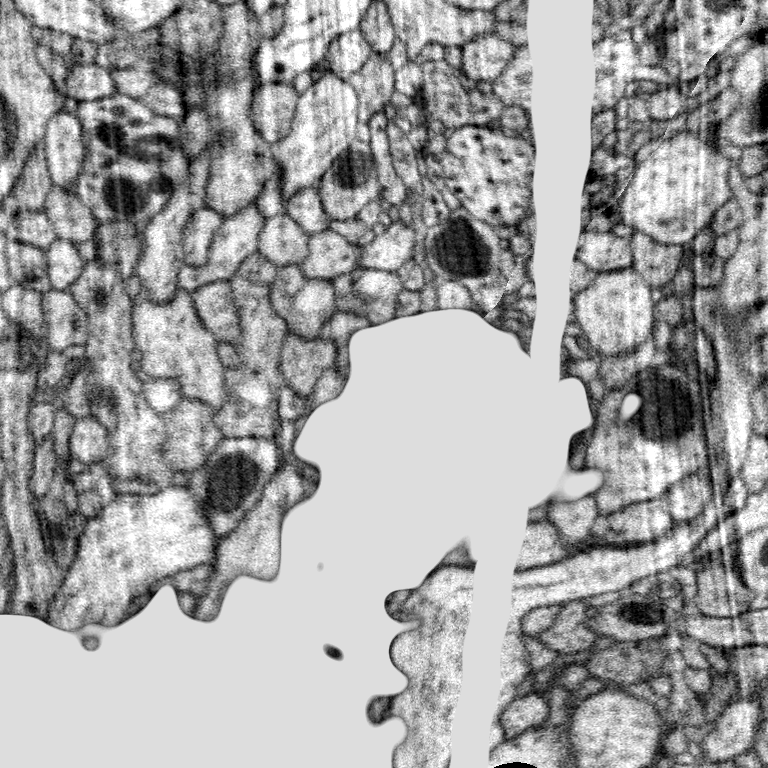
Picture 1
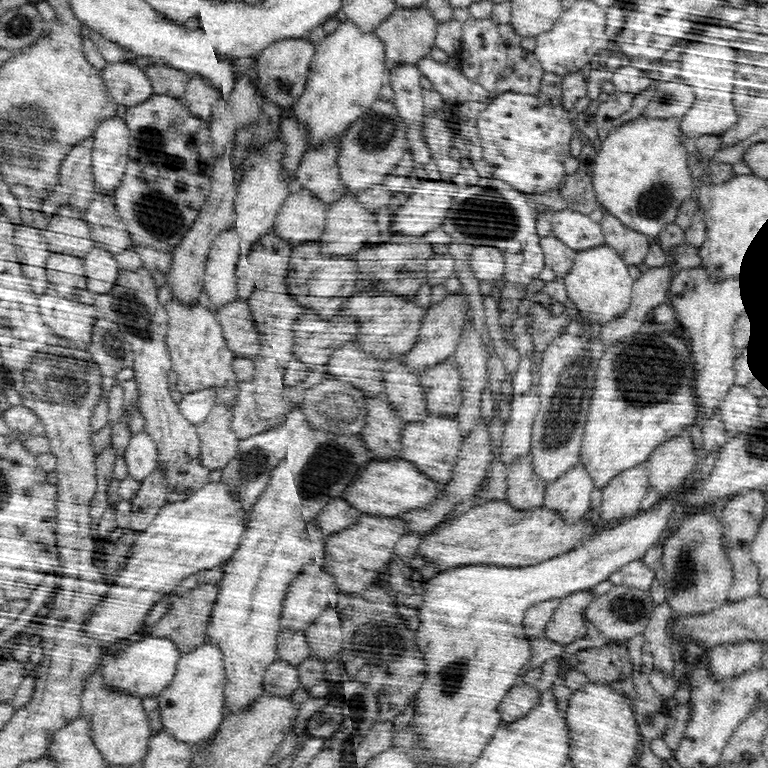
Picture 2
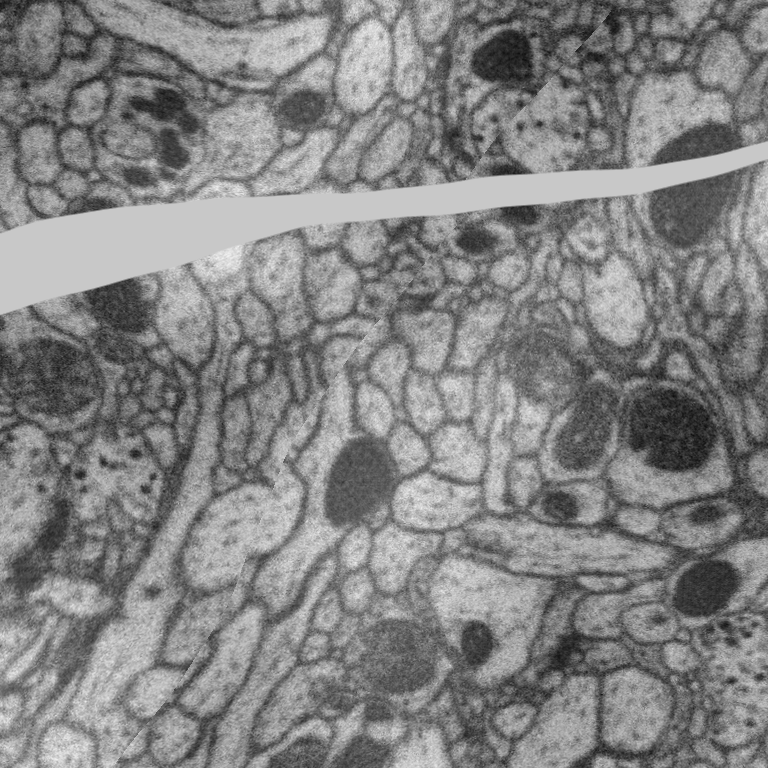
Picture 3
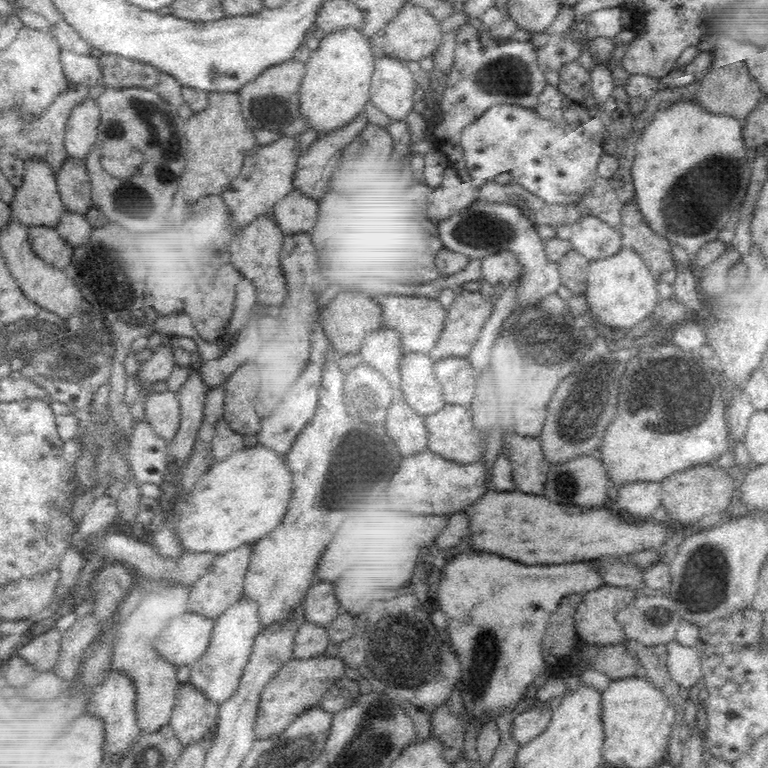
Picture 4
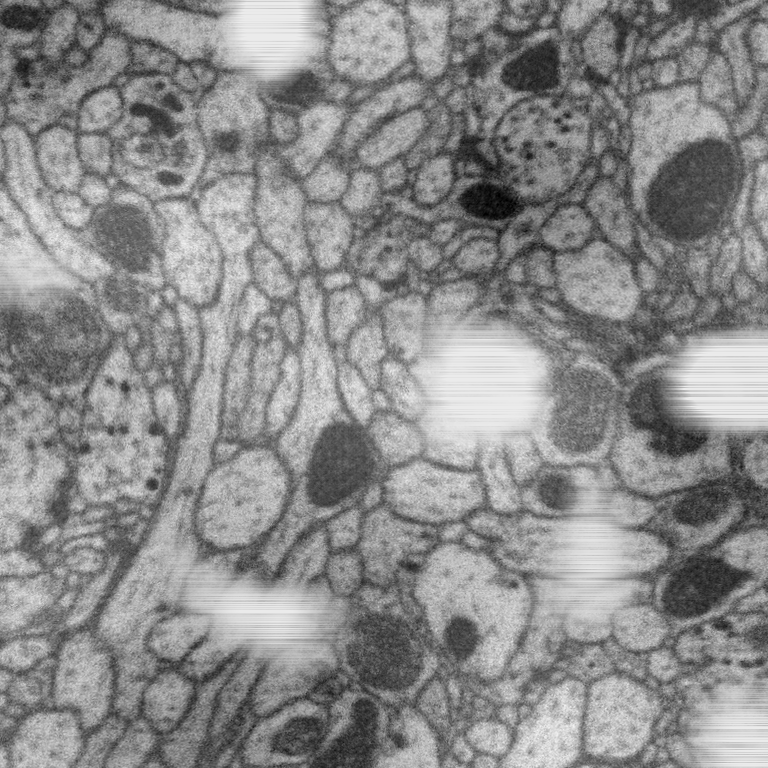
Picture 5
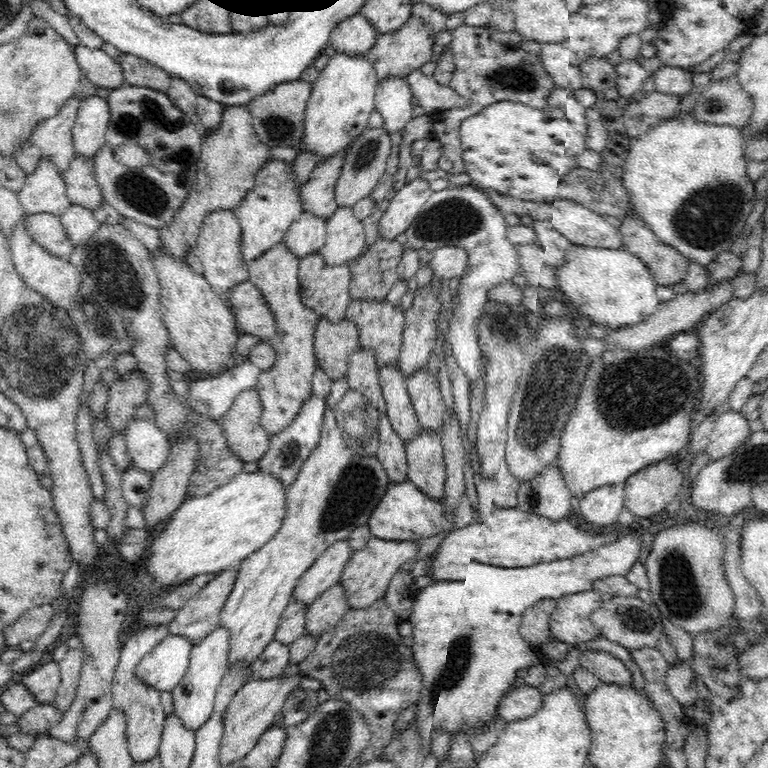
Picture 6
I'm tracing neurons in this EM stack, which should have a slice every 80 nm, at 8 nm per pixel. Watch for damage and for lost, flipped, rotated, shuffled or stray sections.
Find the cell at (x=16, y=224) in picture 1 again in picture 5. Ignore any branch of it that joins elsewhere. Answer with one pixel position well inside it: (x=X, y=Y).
(x=61, y=165)

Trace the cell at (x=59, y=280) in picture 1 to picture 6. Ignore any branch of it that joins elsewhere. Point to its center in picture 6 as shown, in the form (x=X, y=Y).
(x=80, y=222)

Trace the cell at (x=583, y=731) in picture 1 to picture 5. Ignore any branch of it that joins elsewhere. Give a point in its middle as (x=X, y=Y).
(x=621, y=720)

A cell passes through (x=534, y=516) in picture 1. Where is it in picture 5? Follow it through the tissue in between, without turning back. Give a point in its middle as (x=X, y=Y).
(x=522, y=457)

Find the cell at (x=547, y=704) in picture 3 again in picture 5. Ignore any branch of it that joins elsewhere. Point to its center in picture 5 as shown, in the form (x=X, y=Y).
(x=548, y=742)

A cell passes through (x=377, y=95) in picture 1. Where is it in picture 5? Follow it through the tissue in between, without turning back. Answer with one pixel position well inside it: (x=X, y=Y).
(x=478, y=7)

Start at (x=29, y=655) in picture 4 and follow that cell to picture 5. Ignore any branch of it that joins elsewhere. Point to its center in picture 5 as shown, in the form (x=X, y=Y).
(x=21, y=653)

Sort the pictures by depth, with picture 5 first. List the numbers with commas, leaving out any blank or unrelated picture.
5, 3, 4, 6, 2, 1

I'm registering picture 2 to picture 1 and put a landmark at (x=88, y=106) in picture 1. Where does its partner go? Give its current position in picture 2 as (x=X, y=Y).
(x=133, y=114)

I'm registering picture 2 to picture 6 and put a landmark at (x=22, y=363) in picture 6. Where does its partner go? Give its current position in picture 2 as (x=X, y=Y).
(x=45, y=386)

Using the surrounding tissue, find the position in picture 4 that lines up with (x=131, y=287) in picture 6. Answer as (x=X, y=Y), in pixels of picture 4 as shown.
(x=122, y=294)

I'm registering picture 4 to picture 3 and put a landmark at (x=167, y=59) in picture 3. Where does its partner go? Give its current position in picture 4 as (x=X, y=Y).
(x=149, y=65)

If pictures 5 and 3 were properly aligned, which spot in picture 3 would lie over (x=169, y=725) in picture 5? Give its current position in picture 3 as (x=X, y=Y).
(x=176, y=753)

